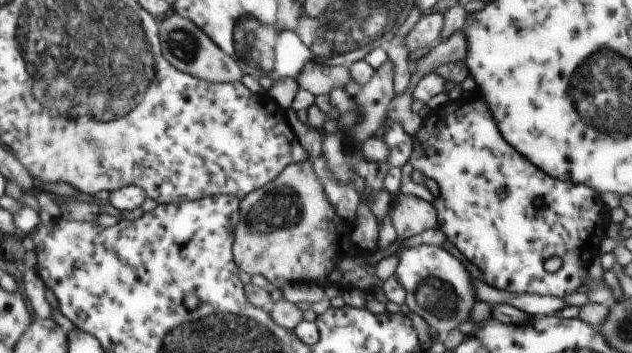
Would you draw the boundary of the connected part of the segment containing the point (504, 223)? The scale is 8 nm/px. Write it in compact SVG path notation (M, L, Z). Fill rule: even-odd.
M476 94L470 97L462 96L458 100L445 102L436 109L430 109L429 114L422 119L420 129L411 136L412 151L407 162L400 168L400 187L398 192L402 195L416 196L418 199L424 200L426 203L432 205L437 212L437 228L445 234L445 238L457 248L457 251L465 260L471 265L474 265L483 276L483 282L491 288L498 291L507 291L511 294L536 294L539 296L554 296L563 298L565 295L575 292L577 287L581 287L586 283L587 265L593 257L599 255L599 243L606 237L606 230L610 224L609 208L606 207L601 200L601 194L594 191L592 188L584 184L574 183L571 181L560 181L552 179L542 169L536 167L535 164L527 160L523 155L520 155L515 148L507 145L503 141L503 135L499 131L499 125L495 121L495 117L491 115L491 111L486 107L480 95ZM419 171L424 178L432 179L439 188L438 192L431 192L427 190L423 183L414 183L411 177L413 173ZM535 198L542 199L542 205L537 207L533 204ZM557 256L562 261L561 267L555 273L546 273L543 270L543 263L550 257Z

